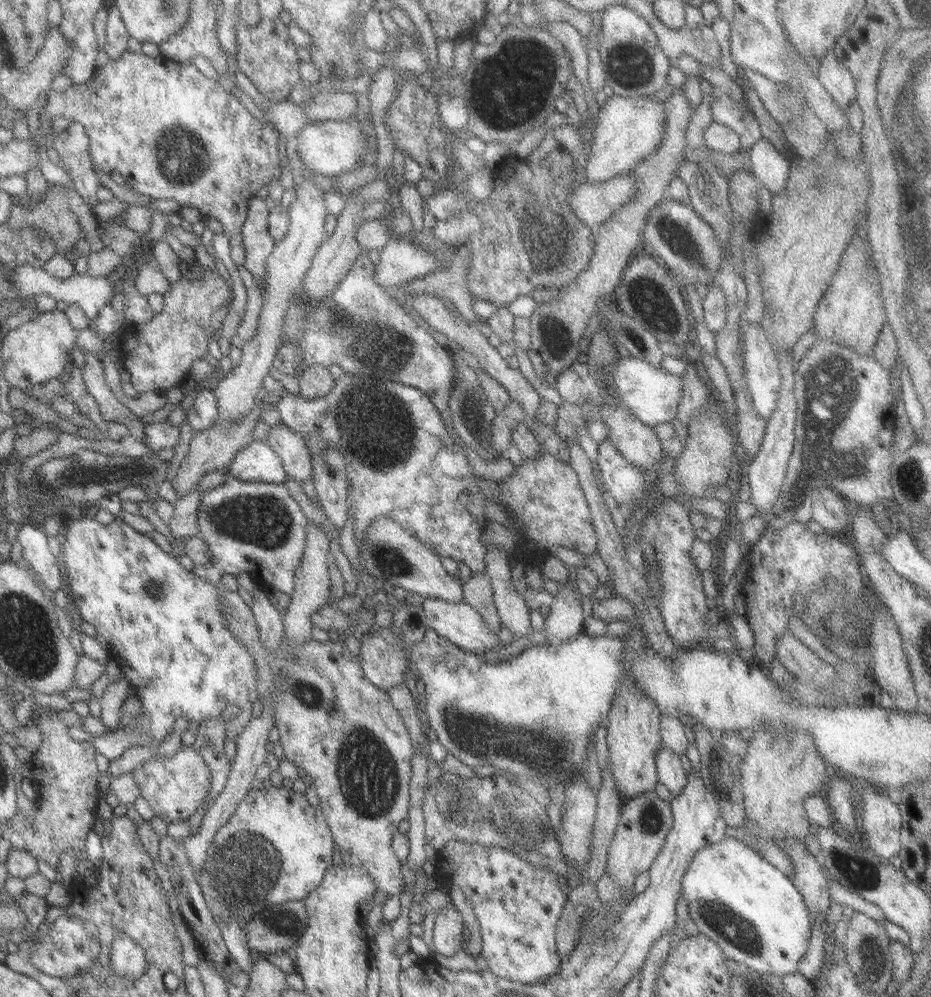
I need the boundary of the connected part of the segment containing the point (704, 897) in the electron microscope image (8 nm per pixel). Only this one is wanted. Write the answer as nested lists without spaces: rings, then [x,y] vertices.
[[[725,835],[722,841],[711,843],[698,851],[698,853],[694,855],[694,859],[692,859],[692,863],[690,863],[688,871],[686,871],[686,875],[682,877],[680,897],[684,898],[685,901],[688,902],[690,919],[696,923],[699,932],[705,934],[708,938],[711,938],[714,942],[717,942],[720,945],[722,953],[725,955],[728,963],[732,961],[736,962],[744,966],[744,968],[749,969],[754,974],[766,976],[767,978],[778,976],[778,978],[782,979],[786,977],[786,975],[799,973],[798,963],[802,958],[804,958],[806,951],[809,949],[809,941],[811,931],[813,929],[811,912],[806,908],[806,904],[804,904],[804,900],[802,900],[800,892],[798,892],[796,886],[792,884],[790,878],[788,878],[788,876],[784,876],[782,872],[772,866],[772,864],[769,864],[764,858],[762,858],[762,856],[759,856],[759,854],[756,851],[753,851],[752,848],[746,846],[746,844],[744,844],[744,839],[741,837],[729,838],[729,836]]]

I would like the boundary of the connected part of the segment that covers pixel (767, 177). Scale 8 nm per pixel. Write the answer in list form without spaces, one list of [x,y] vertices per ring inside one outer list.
[[[765,138],[757,140],[748,150],[750,170],[758,184],[773,195],[783,192],[789,179],[791,160]]]

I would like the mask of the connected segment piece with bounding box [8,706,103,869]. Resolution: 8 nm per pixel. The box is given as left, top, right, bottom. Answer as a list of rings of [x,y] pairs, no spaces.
[[[35,707],[34,723],[42,733],[42,742],[30,761],[30,782],[37,793],[36,814],[24,818],[20,812],[10,820],[9,833],[16,833],[26,844],[25,851],[56,869],[62,853],[72,853],[77,860],[85,860],[86,836],[94,830],[98,799],[103,795],[97,785],[100,772],[96,767],[95,748],[88,741],[70,737],[71,720],[67,714],[54,708]]]

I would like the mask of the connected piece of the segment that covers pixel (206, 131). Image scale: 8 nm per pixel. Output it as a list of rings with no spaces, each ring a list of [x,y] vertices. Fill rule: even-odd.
[[[126,49],[118,58],[109,60],[104,66],[97,67],[92,78],[84,84],[72,84],[68,90],[63,93],[47,92],[48,103],[42,107],[41,112],[47,112],[53,118],[63,116],[70,119],[71,122],[80,122],[85,128],[86,134],[89,136],[89,154],[93,166],[98,170],[109,173],[116,172],[124,178],[128,187],[144,194],[148,199],[154,200],[176,200],[181,206],[194,207],[203,214],[208,214],[212,218],[216,218],[222,224],[223,233],[228,236],[230,241],[230,258],[232,262],[241,268],[245,261],[245,248],[242,240],[242,227],[247,219],[247,206],[252,197],[256,197],[256,193],[265,188],[272,178],[280,177],[281,167],[279,165],[279,145],[285,141],[279,141],[280,132],[269,124],[263,124],[258,121],[243,103],[238,100],[233,93],[228,93],[220,85],[218,81],[209,79],[208,76],[201,73],[192,61],[188,63],[179,63],[166,58],[159,54],[157,57],[150,57],[142,53],[135,53]]]

